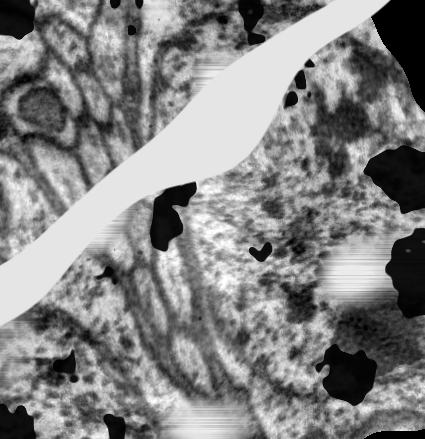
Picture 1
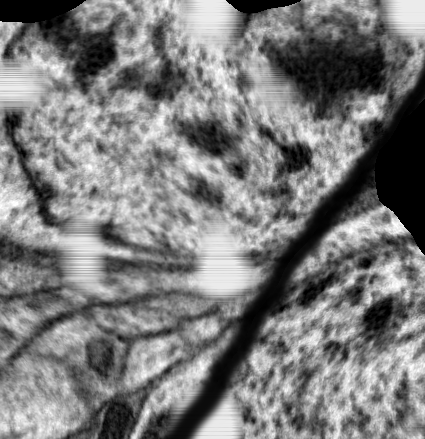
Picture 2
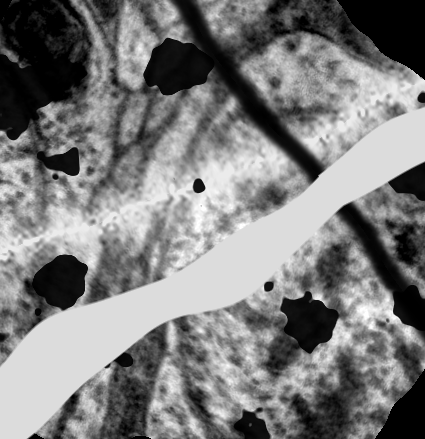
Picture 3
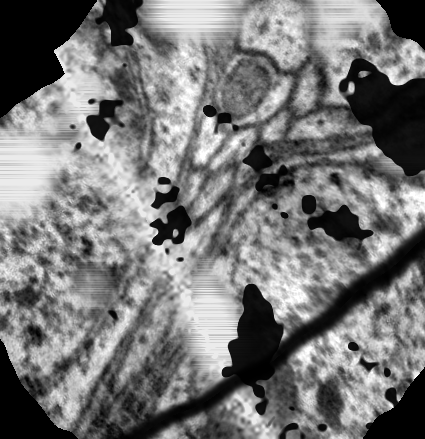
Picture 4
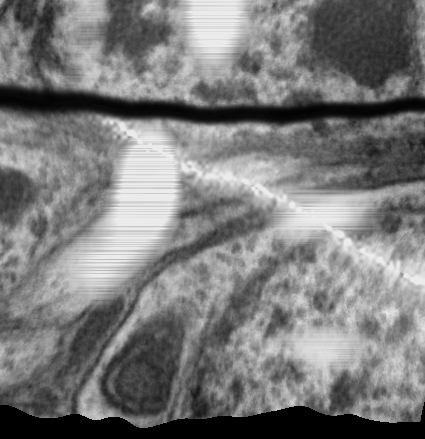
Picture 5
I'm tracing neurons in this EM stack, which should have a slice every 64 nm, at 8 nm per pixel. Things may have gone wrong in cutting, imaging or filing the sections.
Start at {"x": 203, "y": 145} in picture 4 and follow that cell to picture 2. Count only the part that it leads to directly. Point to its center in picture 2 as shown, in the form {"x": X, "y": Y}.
{"x": 148, "y": 359}

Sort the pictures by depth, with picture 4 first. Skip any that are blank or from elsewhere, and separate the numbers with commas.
4, 5, 1, 2, 3

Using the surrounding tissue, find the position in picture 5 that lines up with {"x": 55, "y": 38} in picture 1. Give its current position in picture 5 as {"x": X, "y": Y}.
{"x": 64, "y": 231}

